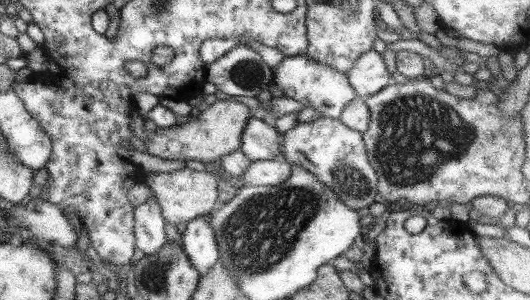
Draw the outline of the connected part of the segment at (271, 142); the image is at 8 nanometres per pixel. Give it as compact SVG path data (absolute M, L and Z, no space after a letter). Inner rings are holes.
M251 115L241 135L240 151L245 153L252 163L276 160L281 155L278 138L279 132L271 122Z

